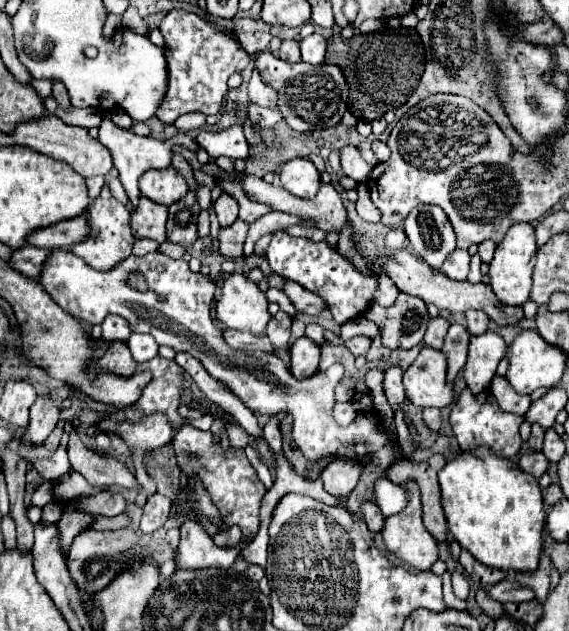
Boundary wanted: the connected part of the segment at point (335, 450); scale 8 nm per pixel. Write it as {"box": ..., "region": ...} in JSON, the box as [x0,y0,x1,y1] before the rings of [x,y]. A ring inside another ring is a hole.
{"box":[39,249,403,471],"region":[[[55,249],[43,263],[39,283],[61,309],[81,323],[101,325],[107,315],[125,317],[135,333],[149,333],[159,345],[169,345],[177,353],[185,351],[199,359],[209,375],[225,383],[251,411],[269,417],[279,413],[293,415],[293,441],[307,461],[341,457],[369,461],[379,471],[385,471],[395,463],[397,447],[399,453],[403,453],[397,435],[383,425],[381,415],[375,411],[359,411],[357,419],[347,427],[339,427],[333,421],[331,409],[335,403],[335,385],[343,379],[341,365],[333,365],[323,373],[317,371],[305,381],[297,381],[275,353],[231,349],[209,315],[215,283],[209,277],[193,273],[185,259],[169,259],[163,253],[149,253],[145,257],[129,255],[113,269],[97,271],[71,251]],[[127,271],[143,271],[149,289],[139,293],[127,287]]]}

